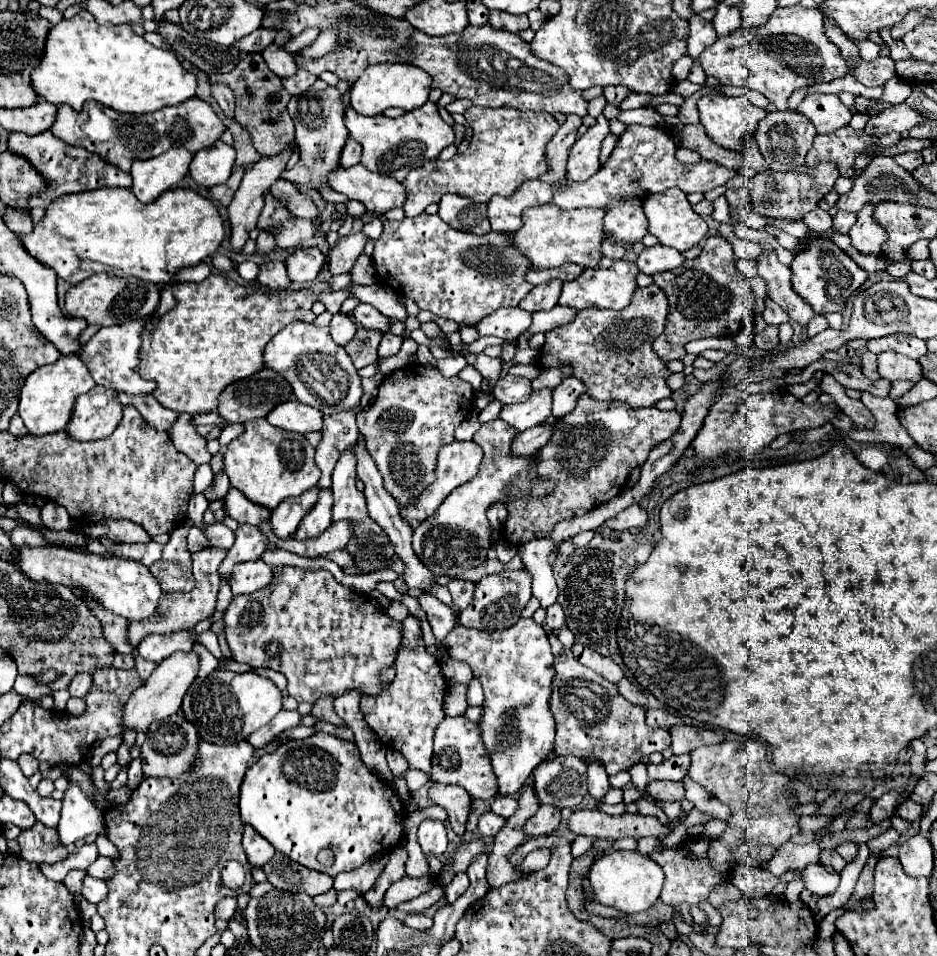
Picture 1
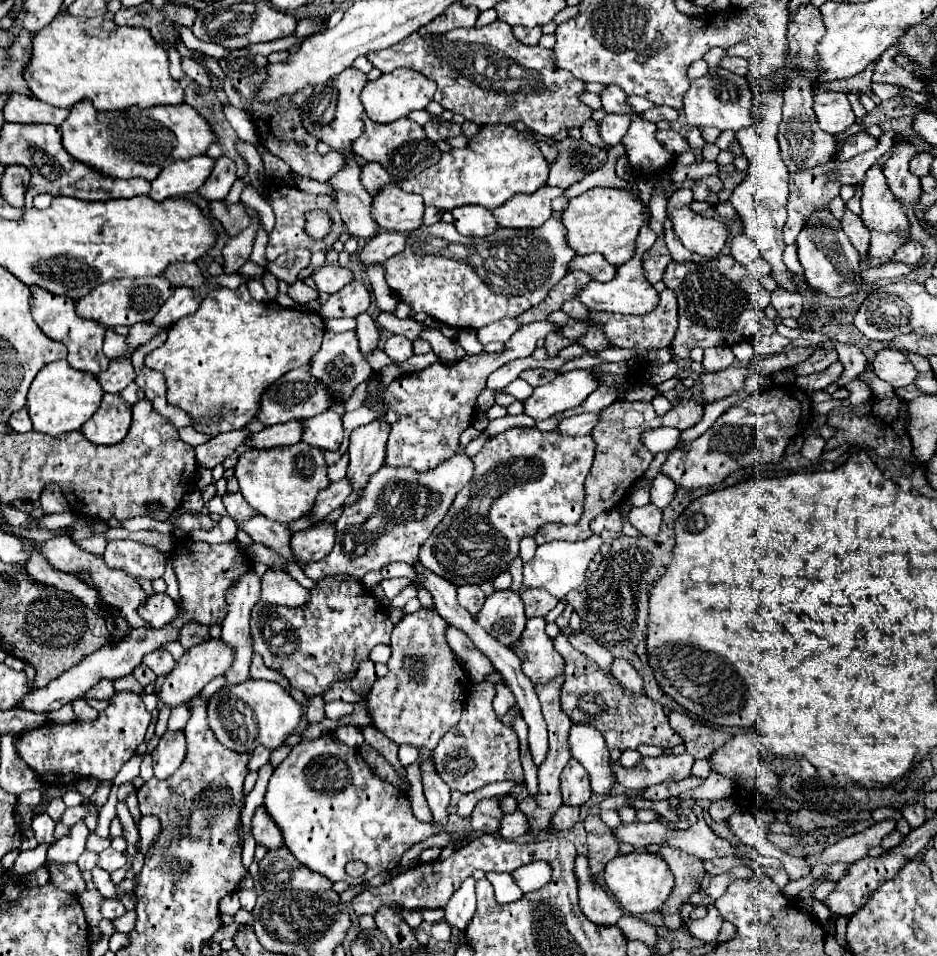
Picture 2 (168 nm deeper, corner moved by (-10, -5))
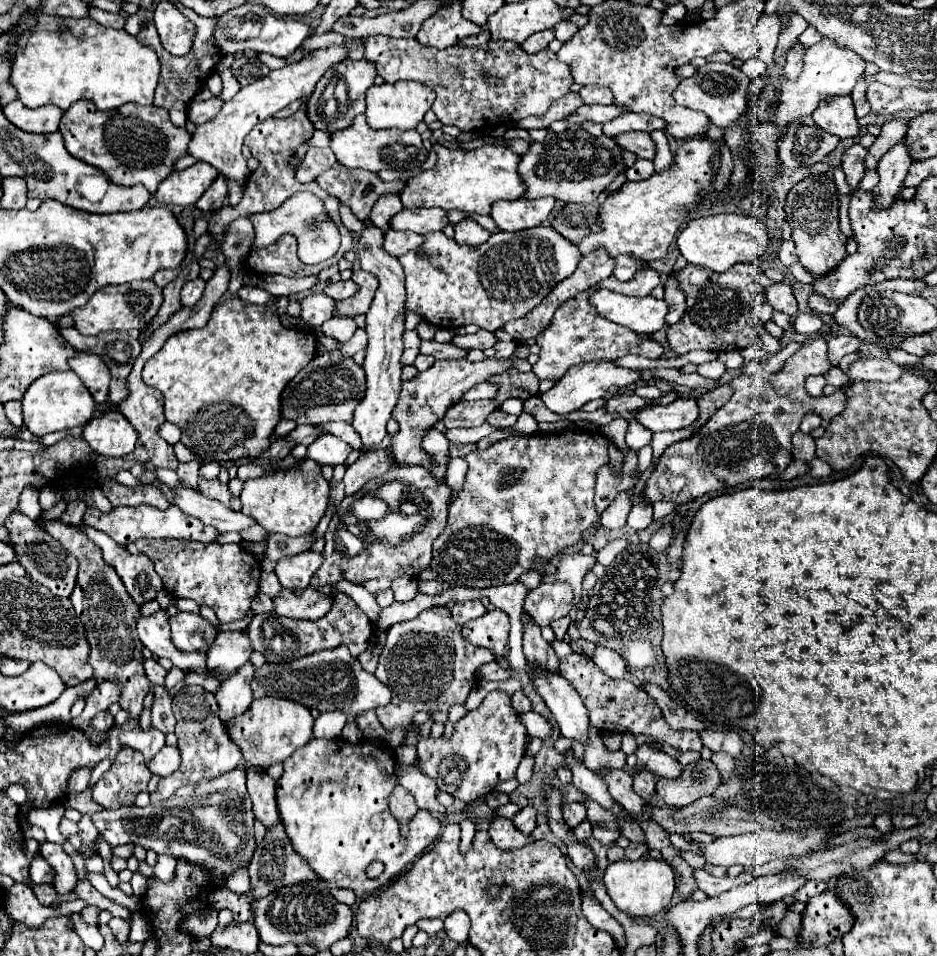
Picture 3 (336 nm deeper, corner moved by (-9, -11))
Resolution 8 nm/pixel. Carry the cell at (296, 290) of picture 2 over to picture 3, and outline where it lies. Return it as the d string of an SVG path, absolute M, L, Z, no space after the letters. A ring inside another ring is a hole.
M309 294L301 300L301 320L307 326L319 326L333 316L335 300L327 294Z

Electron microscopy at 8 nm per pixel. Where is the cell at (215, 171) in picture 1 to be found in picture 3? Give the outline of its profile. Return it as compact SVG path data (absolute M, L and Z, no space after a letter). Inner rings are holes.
M219 174L217 180L209 186L209 190L197 200L197 208L201 208L203 212L219 210L225 204L225 198L227 198L227 178Z

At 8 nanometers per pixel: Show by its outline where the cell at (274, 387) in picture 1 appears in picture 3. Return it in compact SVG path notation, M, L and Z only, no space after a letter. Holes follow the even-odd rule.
M319 350L317 356L309 362L309 366L305 366L283 390L283 394L281 394L281 418L293 420L295 424L321 424L321 422L329 422L329 420L349 422L355 406L363 398L363 392L365 392L365 372L361 366L357 366L353 360L339 360L339 356L331 356L323 350Z

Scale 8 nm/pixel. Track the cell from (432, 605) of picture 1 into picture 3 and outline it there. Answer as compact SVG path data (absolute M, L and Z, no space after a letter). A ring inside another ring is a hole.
M489 662L489 664L483 664L479 670L477 670L479 678L481 680L507 680L511 678L511 670L509 668L503 668L499 662Z

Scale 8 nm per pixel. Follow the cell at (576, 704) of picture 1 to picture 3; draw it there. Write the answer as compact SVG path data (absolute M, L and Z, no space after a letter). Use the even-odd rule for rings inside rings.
M571 654L561 658L561 676L577 690L581 700L585 702L585 708L589 710L589 722L599 732L613 732L613 734L645 734L655 738L661 744L669 744L681 752L701 752L701 736L697 732L675 732L667 726L663 720L663 714L659 706L651 700L651 696L643 690L633 686L629 680L613 680L607 678L593 660L587 660L585 656Z

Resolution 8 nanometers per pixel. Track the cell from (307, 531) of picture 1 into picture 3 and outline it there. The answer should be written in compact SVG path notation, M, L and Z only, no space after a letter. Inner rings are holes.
M305 550L301 554L281 558L275 566L275 574L277 574L283 588L291 588L295 592L301 592L303 588L309 586L311 576L315 574L315 570L321 564L323 564L323 554L321 552Z

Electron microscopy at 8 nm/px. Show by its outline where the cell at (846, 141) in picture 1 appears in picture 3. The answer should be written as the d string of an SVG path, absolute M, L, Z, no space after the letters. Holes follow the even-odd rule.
M857 142L843 152L841 168L847 174L847 182L851 184L851 188L857 188L859 180L863 178L863 160L865 160L865 156L867 156L867 148L863 148Z

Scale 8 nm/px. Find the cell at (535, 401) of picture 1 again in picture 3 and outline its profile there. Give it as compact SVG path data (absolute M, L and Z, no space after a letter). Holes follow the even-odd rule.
M603 362L603 364L581 364L581 366L571 366L565 376L561 380L557 380L557 384L547 390L541 400L545 402L545 406L563 416L563 414L569 414L569 412L575 412L579 410L583 404L587 404L589 400L595 400L595 398L603 398L607 396L609 388L611 386L629 386L633 382L639 380L639 372L637 370L625 370L625 368L617 368L613 366L613 362Z

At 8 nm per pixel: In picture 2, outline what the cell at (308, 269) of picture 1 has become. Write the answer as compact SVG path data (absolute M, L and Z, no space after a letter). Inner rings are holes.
M324 264L318 272L312 274L312 278L314 278L316 288L318 288L320 292L332 294L332 292L338 292L340 288L344 288L346 284L350 284L350 282L354 280L354 274L352 274L348 268Z

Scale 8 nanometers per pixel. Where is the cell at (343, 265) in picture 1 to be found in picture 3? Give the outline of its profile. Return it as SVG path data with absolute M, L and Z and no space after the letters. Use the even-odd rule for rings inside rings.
M387 230L385 232L385 252L399 258L403 254L407 254L409 250L417 248L421 242L425 240L425 236L419 236L415 232L395 232L395 230Z

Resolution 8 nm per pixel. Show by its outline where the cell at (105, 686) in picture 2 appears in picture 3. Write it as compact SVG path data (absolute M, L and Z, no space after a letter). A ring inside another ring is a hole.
M99 682L97 688L89 694L87 698L87 704L85 704L85 710L81 712L81 716L77 716L73 720L73 726L79 728L79 730L85 730L91 716L95 716L97 712L103 712L107 710L113 702L119 700L119 688L115 682Z

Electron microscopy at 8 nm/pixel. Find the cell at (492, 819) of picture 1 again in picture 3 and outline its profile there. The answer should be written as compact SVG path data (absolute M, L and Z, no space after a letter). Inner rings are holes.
M531 806L523 808L521 812L517 812L513 816L513 824L515 824L515 828L519 832L523 832L525 836L529 836L533 832L533 828L535 828L535 810Z

